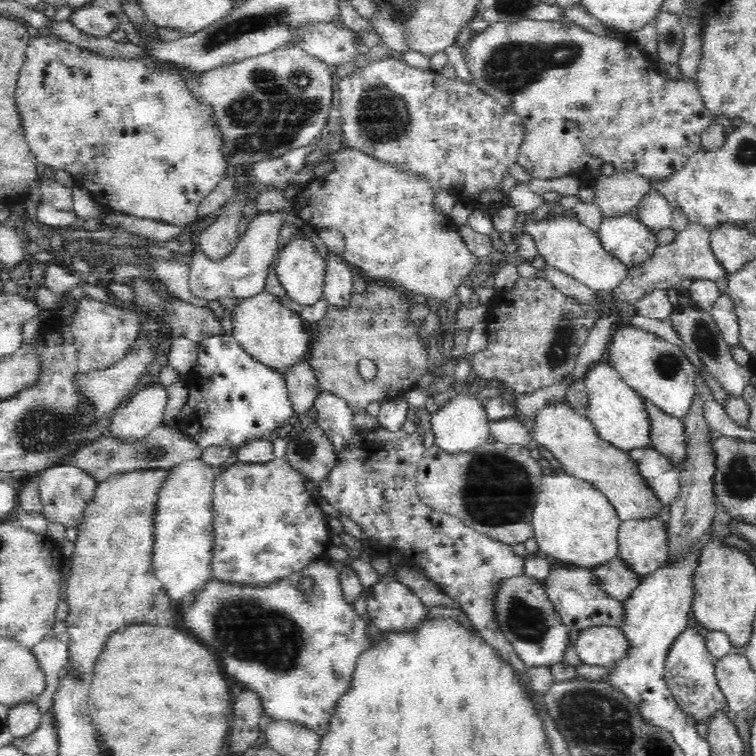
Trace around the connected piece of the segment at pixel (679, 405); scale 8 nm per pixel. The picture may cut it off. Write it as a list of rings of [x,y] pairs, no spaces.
[[[631,325],[616,329],[609,344],[605,358],[622,375],[628,386],[638,391],[638,394],[641,394],[648,402],[652,401],[658,408],[682,419],[682,414],[686,414],[697,392],[697,369],[690,363],[682,348],[672,342],[666,342],[644,328],[635,328]]]

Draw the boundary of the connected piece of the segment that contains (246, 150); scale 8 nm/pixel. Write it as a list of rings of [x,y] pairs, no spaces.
[[[286,46],[211,68],[196,91],[206,102],[213,103],[221,129],[225,131],[227,164],[238,168],[247,163],[278,158],[292,148],[312,144],[320,137],[332,108],[332,66],[305,50]]]

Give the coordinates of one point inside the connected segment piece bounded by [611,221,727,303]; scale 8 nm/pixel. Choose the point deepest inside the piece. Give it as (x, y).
(690, 255)

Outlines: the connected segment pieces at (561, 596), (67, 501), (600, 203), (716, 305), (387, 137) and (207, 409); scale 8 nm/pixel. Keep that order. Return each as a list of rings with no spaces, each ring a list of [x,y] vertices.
[[[568,565],[552,569],[543,583],[550,600],[561,616],[561,621],[570,631],[572,630],[572,634],[598,627],[614,627],[624,630],[626,622],[625,601],[609,594],[594,568]]]
[[[56,464],[36,474],[39,504],[42,516],[51,522],[60,522],[66,527],[77,527],[82,520],[82,511],[92,502],[97,483],[85,470],[74,464]]]
[[[615,170],[612,175],[597,174],[592,179],[595,204],[604,217],[636,212],[637,203],[650,188],[648,179],[634,171]]]
[[[719,293],[718,298],[711,303],[709,313],[729,347],[738,345],[738,321],[735,320],[732,297],[728,293]]]
[[[388,57],[356,69],[339,82],[343,134],[349,147],[366,150],[386,162],[402,162],[410,170],[425,174],[435,192],[444,188],[456,202],[470,203],[478,190],[501,186],[508,164],[515,162],[518,148],[526,136],[523,118],[512,106],[482,92],[456,75],[446,78],[440,72],[411,67]]]
[[[218,334],[199,343],[196,369],[196,388],[202,392],[189,392],[188,406],[184,407],[179,426],[204,449],[206,446],[228,446],[235,450],[246,440],[262,438],[265,433],[284,425],[293,417],[293,404],[287,389],[286,377],[277,368],[266,366],[246,353],[232,337]]]

